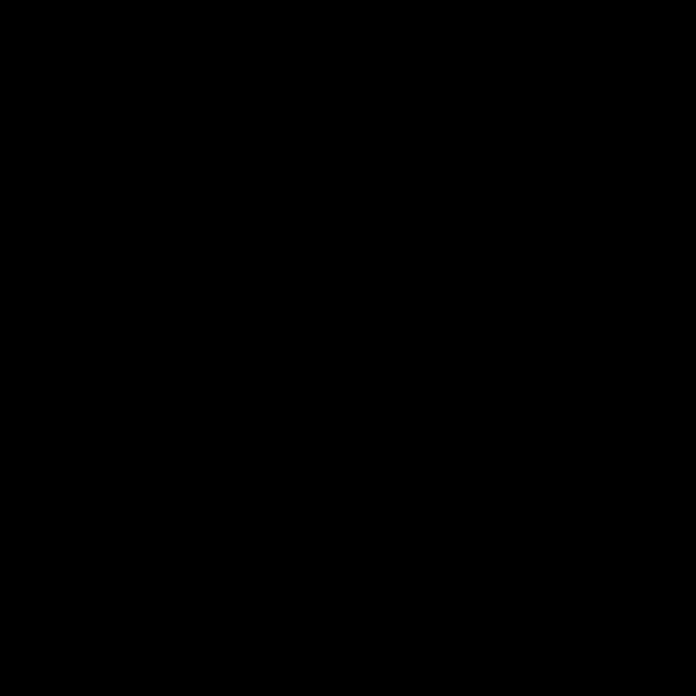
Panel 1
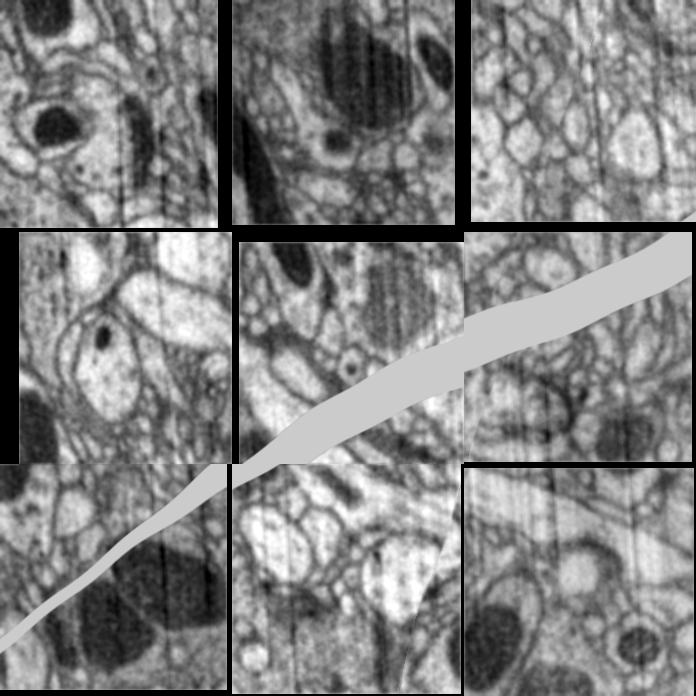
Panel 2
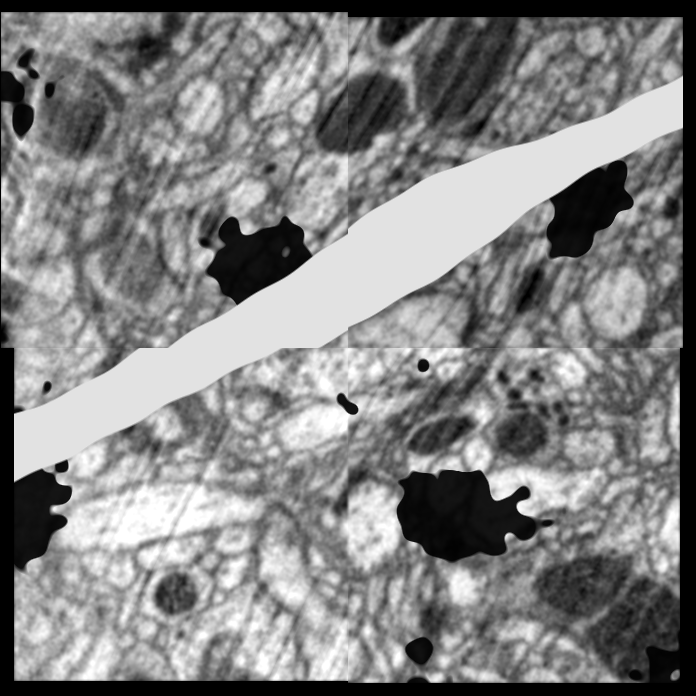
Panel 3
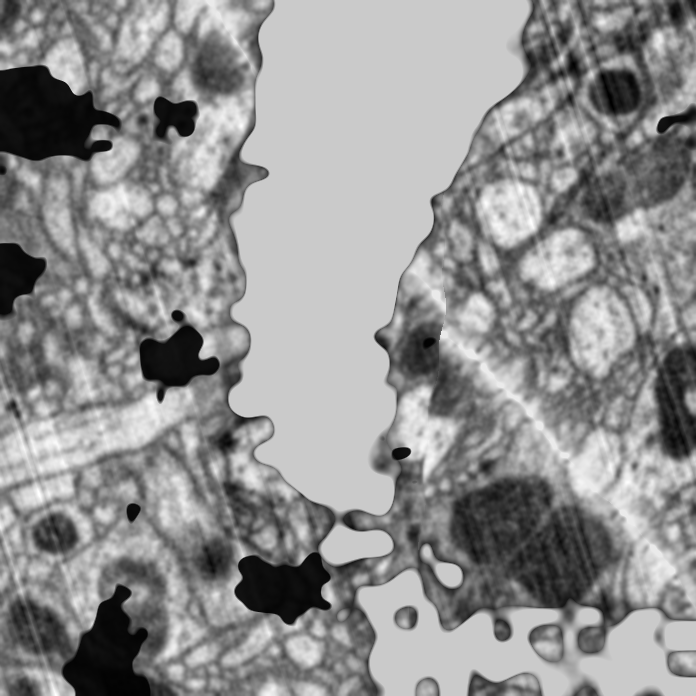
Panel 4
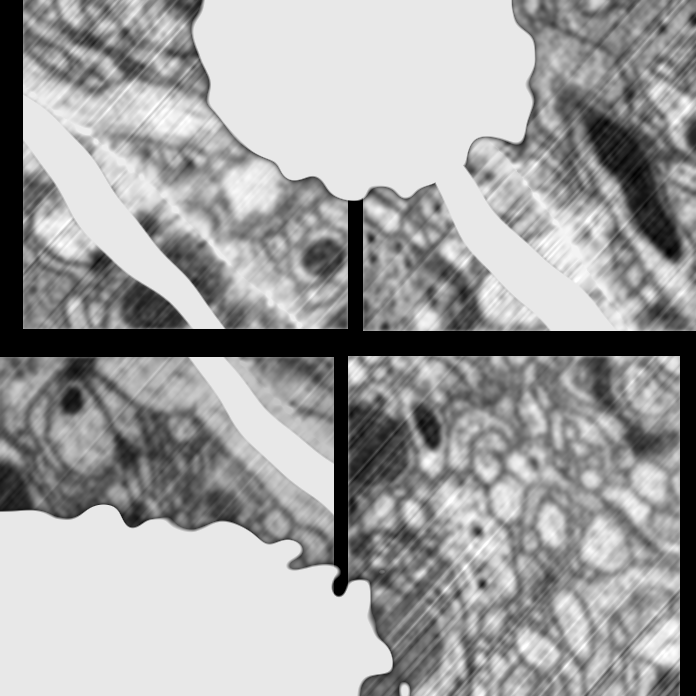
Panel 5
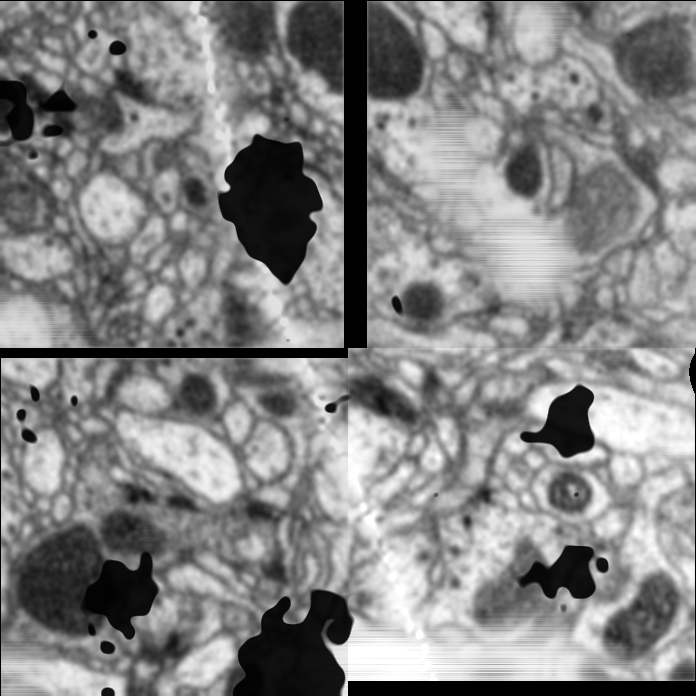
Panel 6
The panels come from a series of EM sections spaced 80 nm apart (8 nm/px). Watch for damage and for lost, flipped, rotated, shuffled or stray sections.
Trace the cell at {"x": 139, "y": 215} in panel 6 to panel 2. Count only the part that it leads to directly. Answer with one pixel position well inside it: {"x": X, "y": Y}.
{"x": 190, "y": 251}

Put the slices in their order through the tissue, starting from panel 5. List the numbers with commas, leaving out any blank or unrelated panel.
5, 2, 4, 3, 6

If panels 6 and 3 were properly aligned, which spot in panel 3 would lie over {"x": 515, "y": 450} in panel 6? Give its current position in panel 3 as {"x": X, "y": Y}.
{"x": 231, "y": 551}

